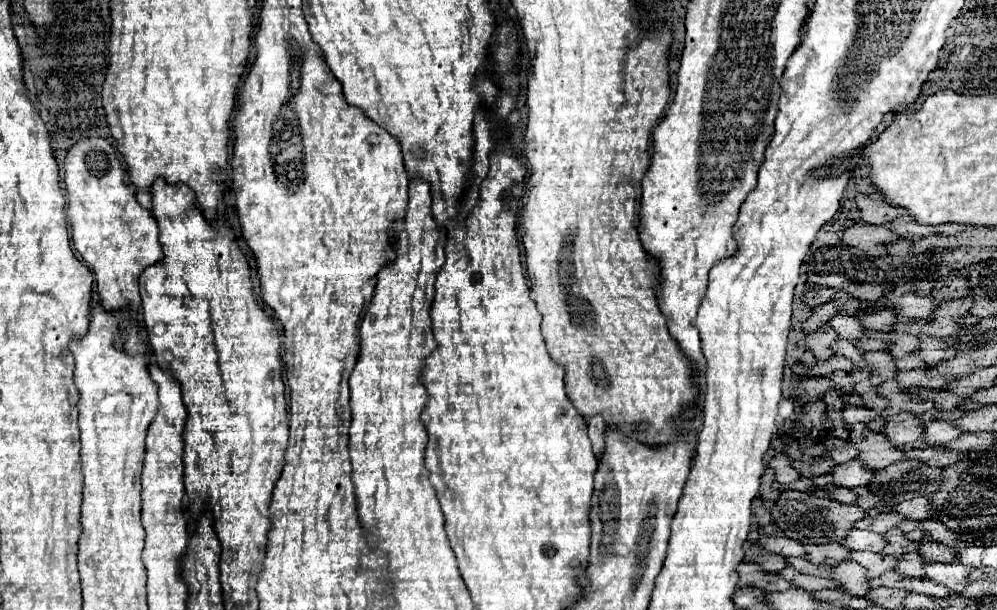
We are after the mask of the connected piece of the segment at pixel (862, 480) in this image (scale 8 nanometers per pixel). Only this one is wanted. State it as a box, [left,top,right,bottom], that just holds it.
[832,461,874,489]

